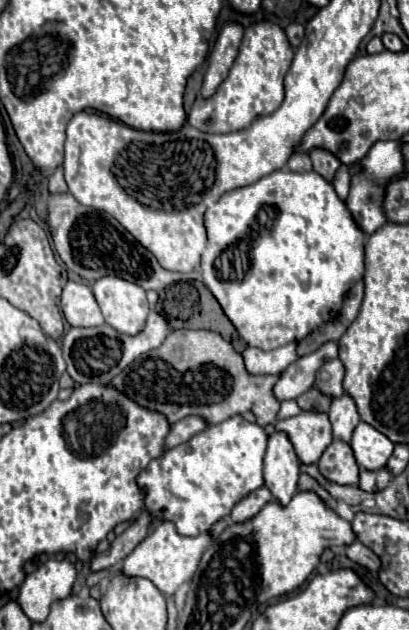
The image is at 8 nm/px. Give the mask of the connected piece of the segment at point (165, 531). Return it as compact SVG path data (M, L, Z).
M169 521L159 523L157 529L153 533L149 533L143 539L143 543L139 543L139 547L135 547L135 551L123 561L121 575L125 575L125 577L145 577L163 595L171 595L179 589L181 583L189 581L193 577L193 573L197 571L199 559L209 545L211 545L209 533L203 533L199 537L183 537L175 531L173 523L169 523Z

